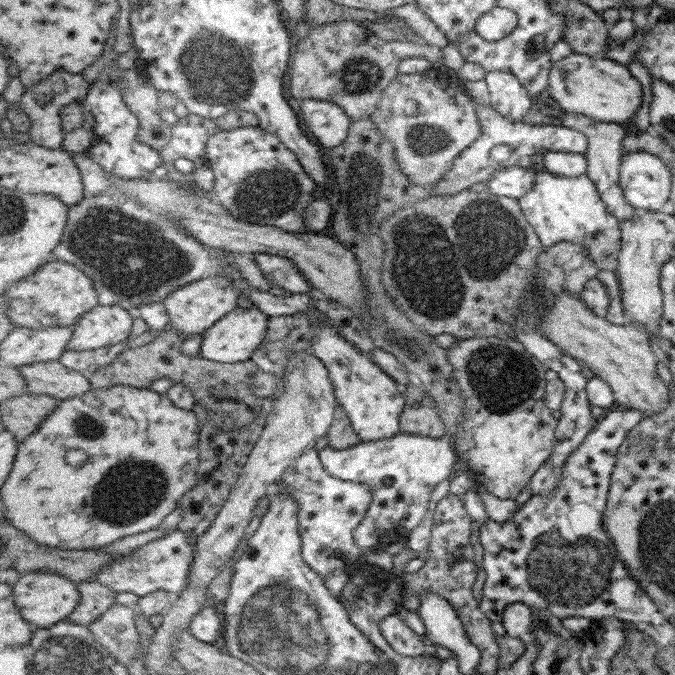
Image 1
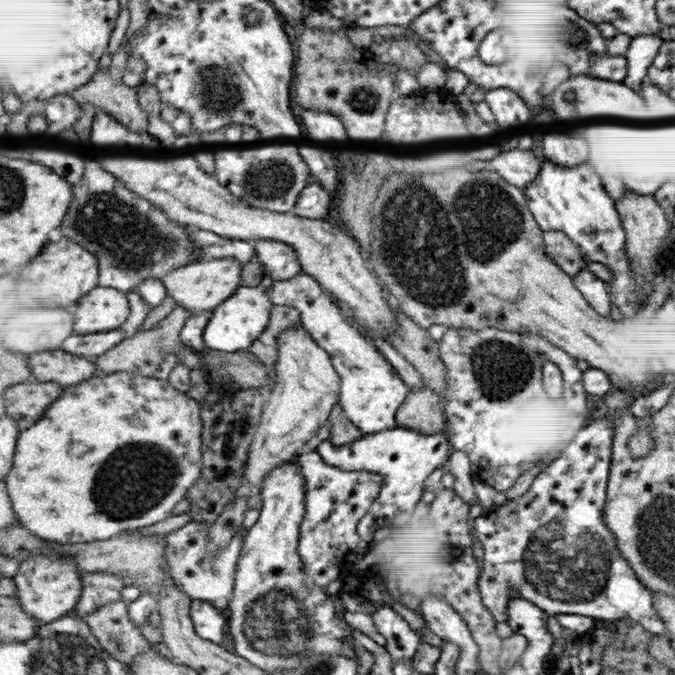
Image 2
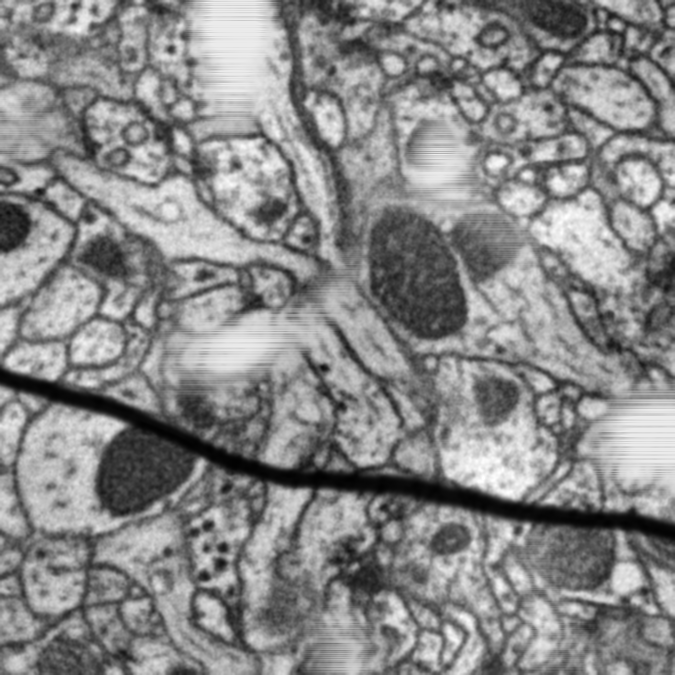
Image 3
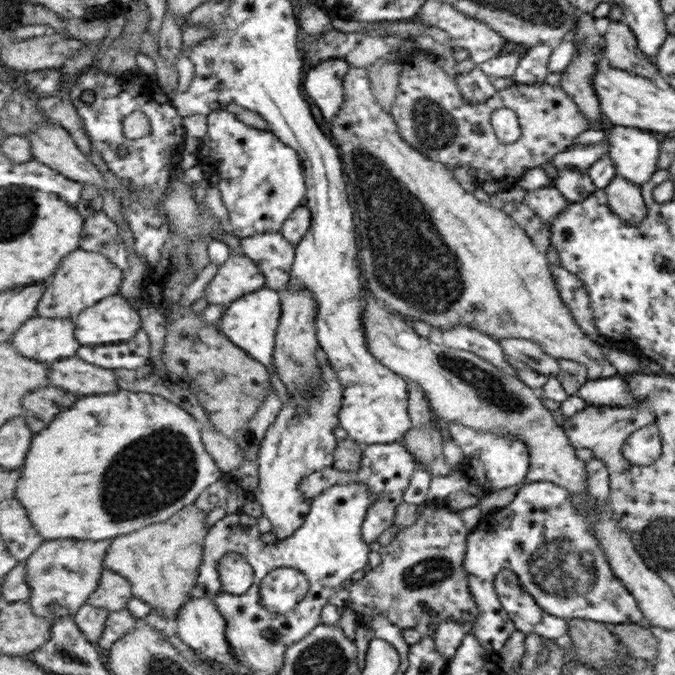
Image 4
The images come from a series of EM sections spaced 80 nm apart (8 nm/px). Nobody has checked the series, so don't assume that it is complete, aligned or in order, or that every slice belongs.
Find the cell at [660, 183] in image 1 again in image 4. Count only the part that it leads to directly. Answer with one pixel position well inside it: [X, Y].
[635, 153]

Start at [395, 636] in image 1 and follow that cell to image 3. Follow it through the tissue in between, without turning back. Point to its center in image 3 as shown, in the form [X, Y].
[388, 609]

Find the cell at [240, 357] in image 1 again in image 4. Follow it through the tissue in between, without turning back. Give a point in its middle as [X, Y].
[252, 323]

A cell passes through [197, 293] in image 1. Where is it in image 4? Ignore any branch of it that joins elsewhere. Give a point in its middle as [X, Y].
[239, 275]

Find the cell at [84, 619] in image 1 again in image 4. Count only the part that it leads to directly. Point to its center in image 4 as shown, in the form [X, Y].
[115, 592]

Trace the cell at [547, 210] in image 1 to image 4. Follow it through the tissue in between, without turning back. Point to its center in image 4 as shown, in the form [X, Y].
[657, 289]

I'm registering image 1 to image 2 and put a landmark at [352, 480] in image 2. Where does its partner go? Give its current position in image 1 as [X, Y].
[352, 487]

